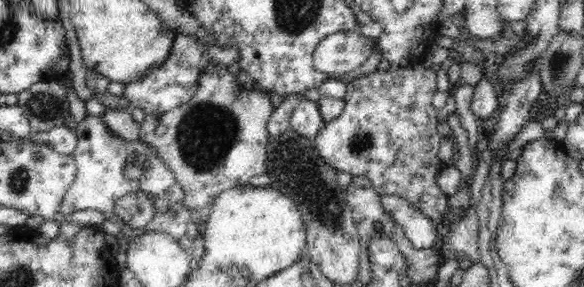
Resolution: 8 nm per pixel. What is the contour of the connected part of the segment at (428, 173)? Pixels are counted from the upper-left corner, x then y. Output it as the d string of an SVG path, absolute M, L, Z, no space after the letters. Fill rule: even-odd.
M416 64L380 72L376 69L364 76L346 80L344 109L330 122L325 122L314 137L319 155L332 168L348 172L351 176L367 176L371 187L379 195L398 195L422 211L435 223L439 223L448 212L448 193L440 188L436 174L446 165L438 156L442 137L437 131L438 111L432 106L436 88L436 70Z

